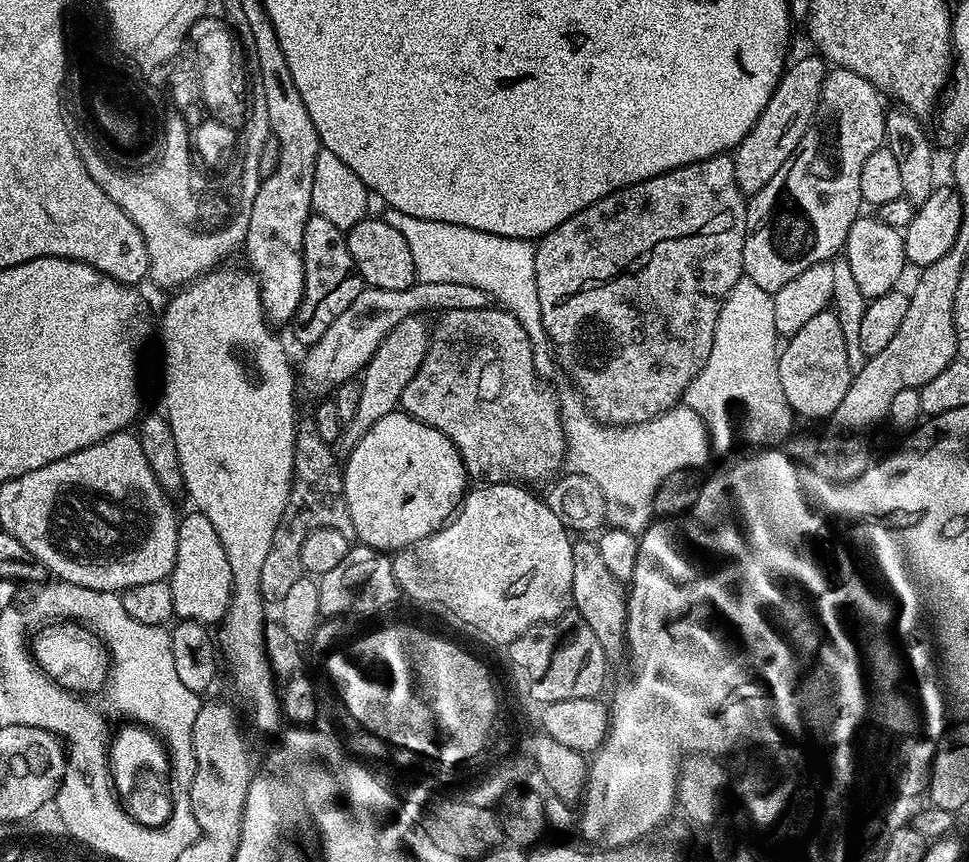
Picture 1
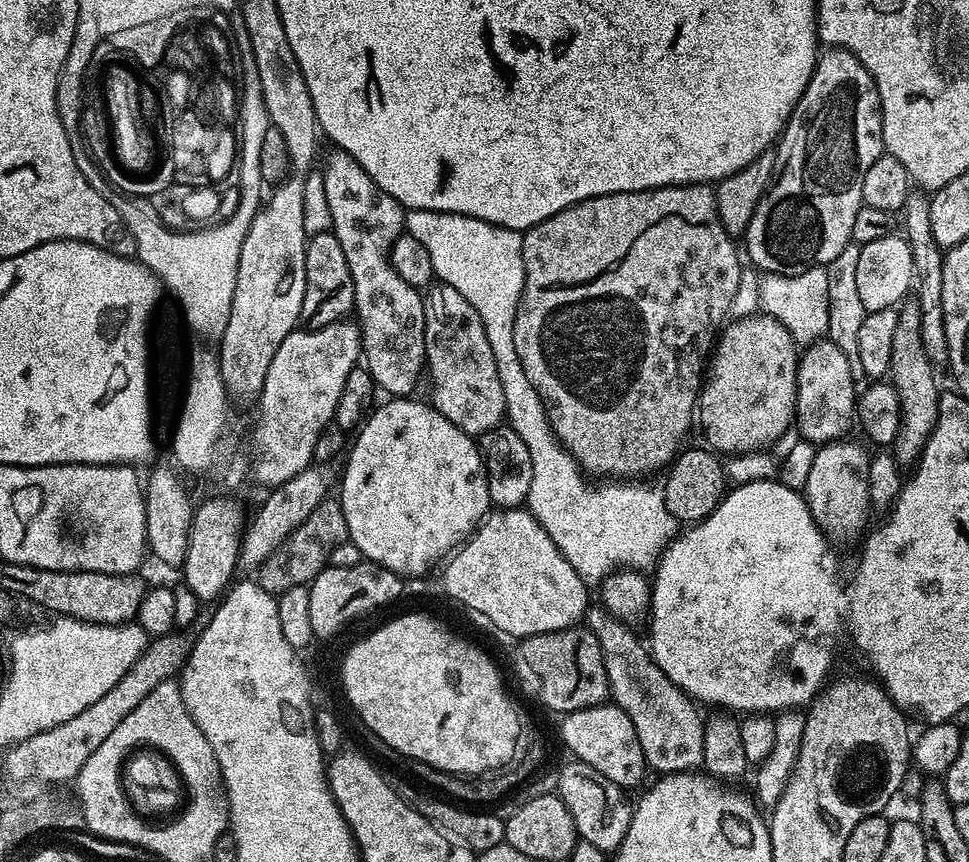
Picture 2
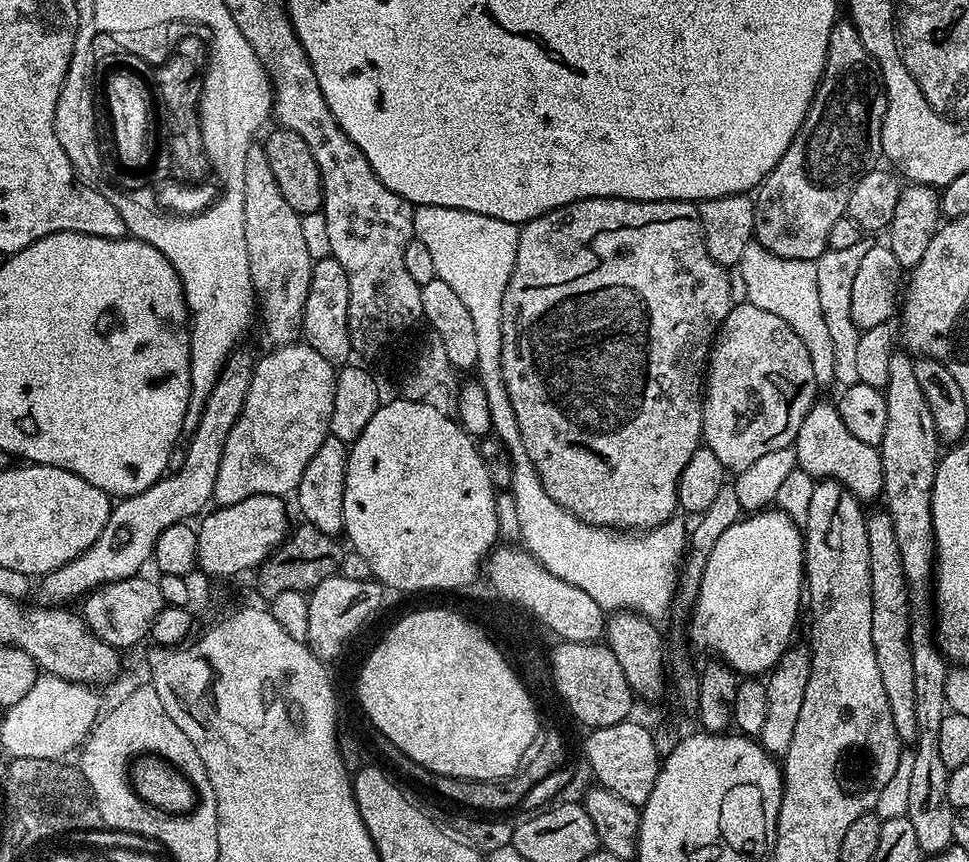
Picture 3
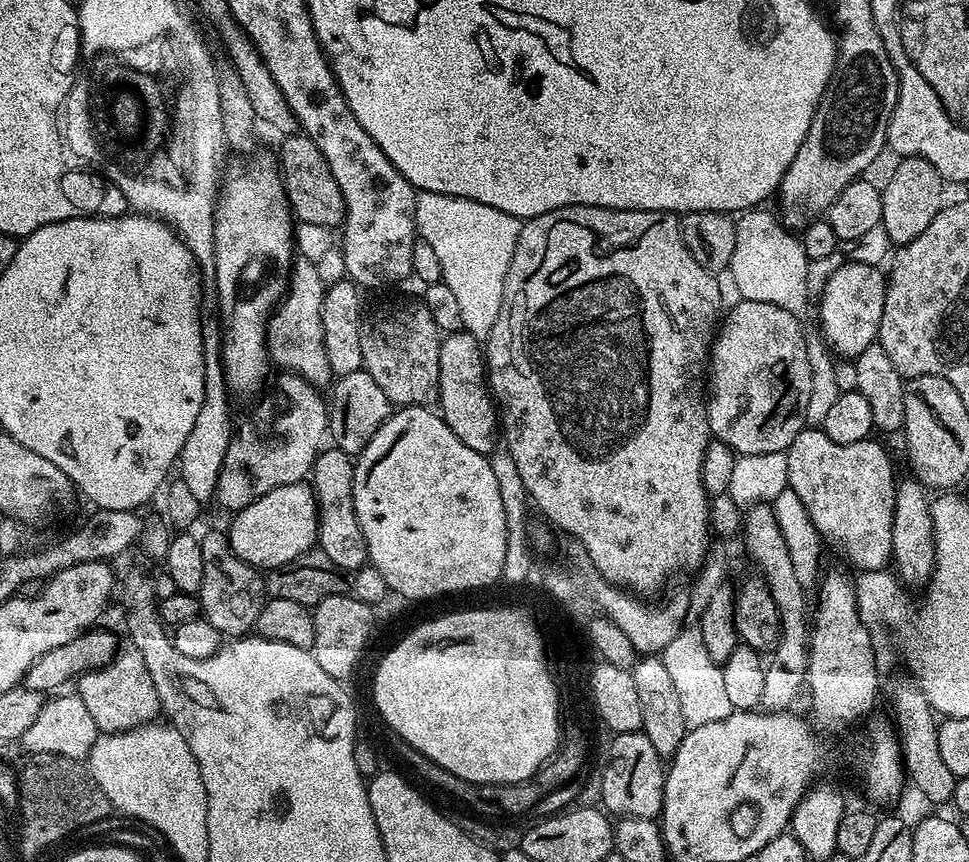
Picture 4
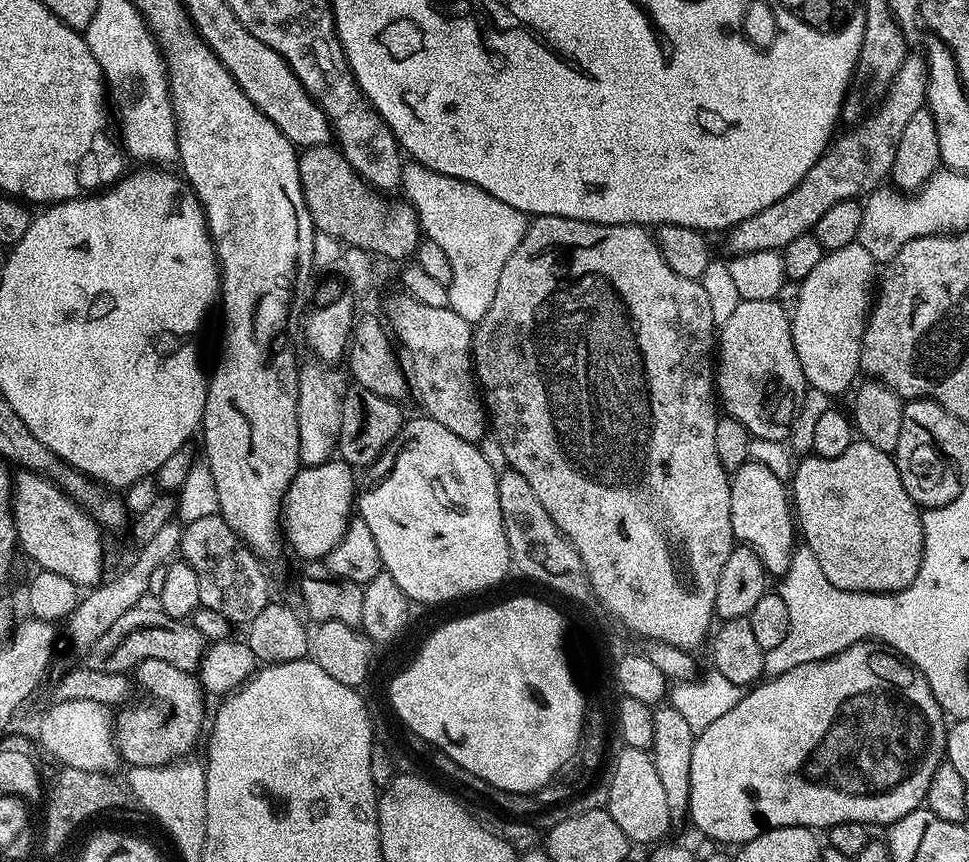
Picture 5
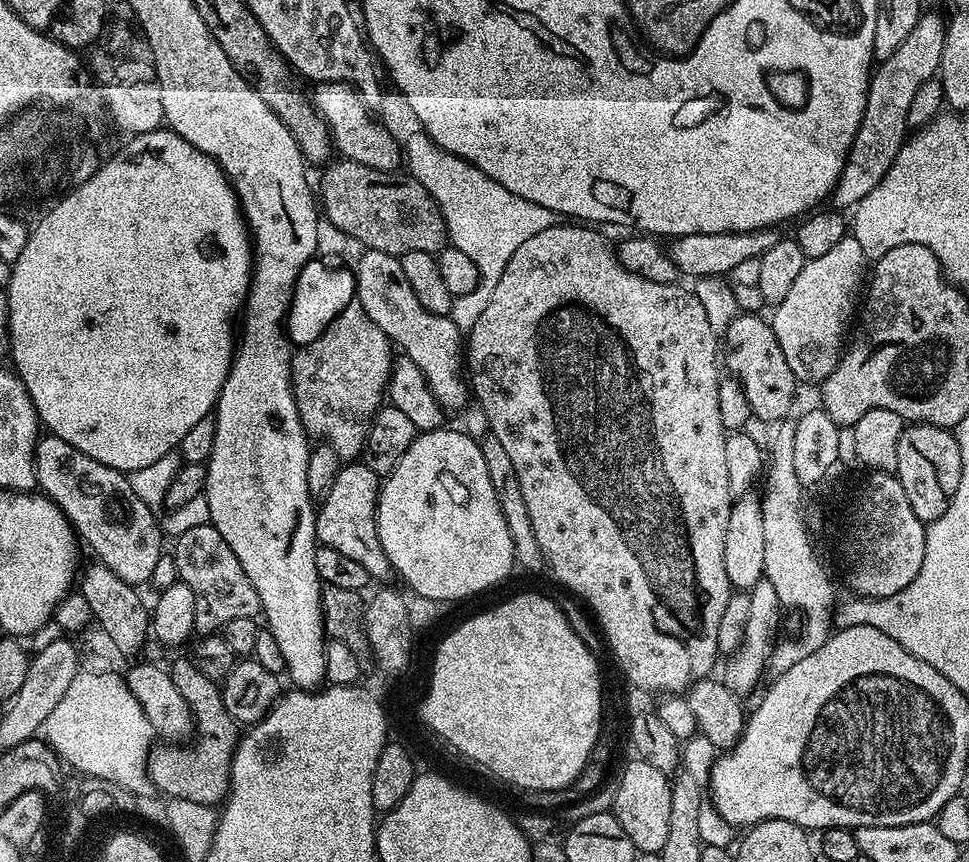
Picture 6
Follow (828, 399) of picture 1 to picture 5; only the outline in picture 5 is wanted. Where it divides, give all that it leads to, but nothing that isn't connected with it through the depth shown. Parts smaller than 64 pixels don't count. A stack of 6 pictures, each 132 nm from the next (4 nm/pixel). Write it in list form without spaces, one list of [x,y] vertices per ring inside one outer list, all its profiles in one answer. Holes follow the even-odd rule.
[[[857,439],[838,458],[822,458],[815,454],[808,454],[804,460],[795,465],[790,477],[790,504],[794,509],[794,520],[798,525],[799,535],[804,535],[803,543],[814,554],[818,566],[822,566],[822,574],[826,574],[826,582],[838,586],[843,592],[901,592],[918,574],[922,566],[922,554],[924,553],[924,527],[922,526],[922,512],[915,502],[906,494],[906,486],[902,486],[902,478],[898,474],[898,466],[895,459],[889,453],[878,450],[878,446],[870,446],[870,442]]]

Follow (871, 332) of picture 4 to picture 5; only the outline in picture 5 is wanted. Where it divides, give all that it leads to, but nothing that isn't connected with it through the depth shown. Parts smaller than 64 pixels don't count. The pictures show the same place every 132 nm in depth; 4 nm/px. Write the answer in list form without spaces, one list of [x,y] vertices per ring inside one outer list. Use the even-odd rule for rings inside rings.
[[[857,242],[850,246],[842,246],[842,250],[825,252],[822,262],[818,262],[818,266],[814,266],[814,270],[810,270],[810,274],[806,274],[806,278],[799,281],[796,305],[790,308],[794,350],[797,351],[798,361],[805,371],[807,383],[822,390],[830,398],[842,395],[848,387],[851,389],[857,383],[862,338],[874,303],[874,277],[877,272],[877,261]]]

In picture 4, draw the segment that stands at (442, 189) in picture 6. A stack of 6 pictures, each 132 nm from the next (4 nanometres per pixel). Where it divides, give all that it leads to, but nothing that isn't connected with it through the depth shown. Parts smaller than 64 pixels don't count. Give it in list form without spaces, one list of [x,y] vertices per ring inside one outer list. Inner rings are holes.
[[[417,191],[415,208],[415,231],[419,239],[430,242],[439,264],[442,266],[441,281],[450,286],[454,298],[458,300],[458,310],[462,310],[460,323],[463,331],[477,338],[486,338],[490,330],[494,330],[494,322],[498,322],[498,314],[502,310],[502,294],[506,274],[510,270],[510,262],[514,258],[514,246],[518,242],[521,221],[502,210],[494,210],[494,206],[486,206],[477,200],[467,200],[461,196],[450,194],[434,194]]]

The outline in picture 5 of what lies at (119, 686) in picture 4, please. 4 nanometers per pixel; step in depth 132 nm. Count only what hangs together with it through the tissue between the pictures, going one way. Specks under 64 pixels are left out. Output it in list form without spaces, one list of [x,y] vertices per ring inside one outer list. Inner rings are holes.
[[[150,658],[135,668],[134,680],[144,687],[149,700],[148,704],[140,704],[136,709],[124,706],[115,713],[114,743],[119,759],[131,767],[161,767],[187,757],[187,752],[199,740],[201,743],[206,728],[206,693],[200,687],[199,679],[166,662],[158,662],[158,658]]]

